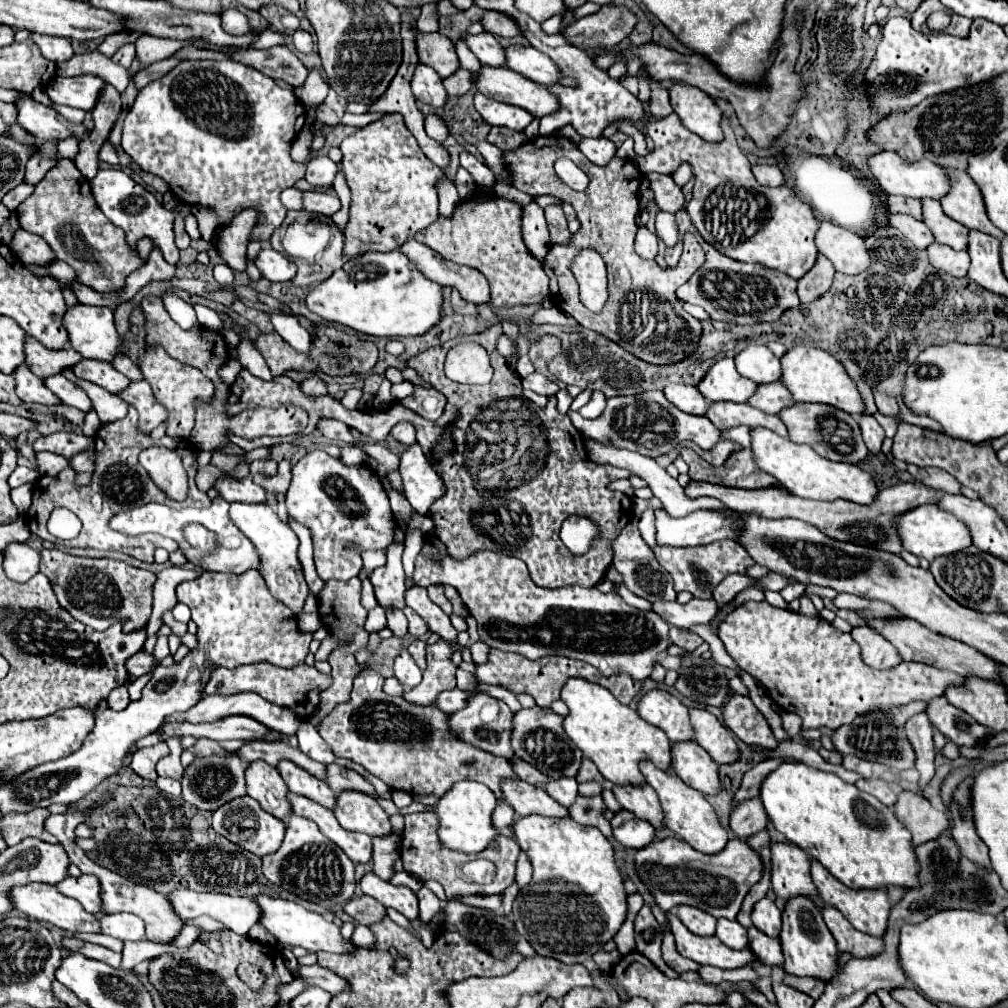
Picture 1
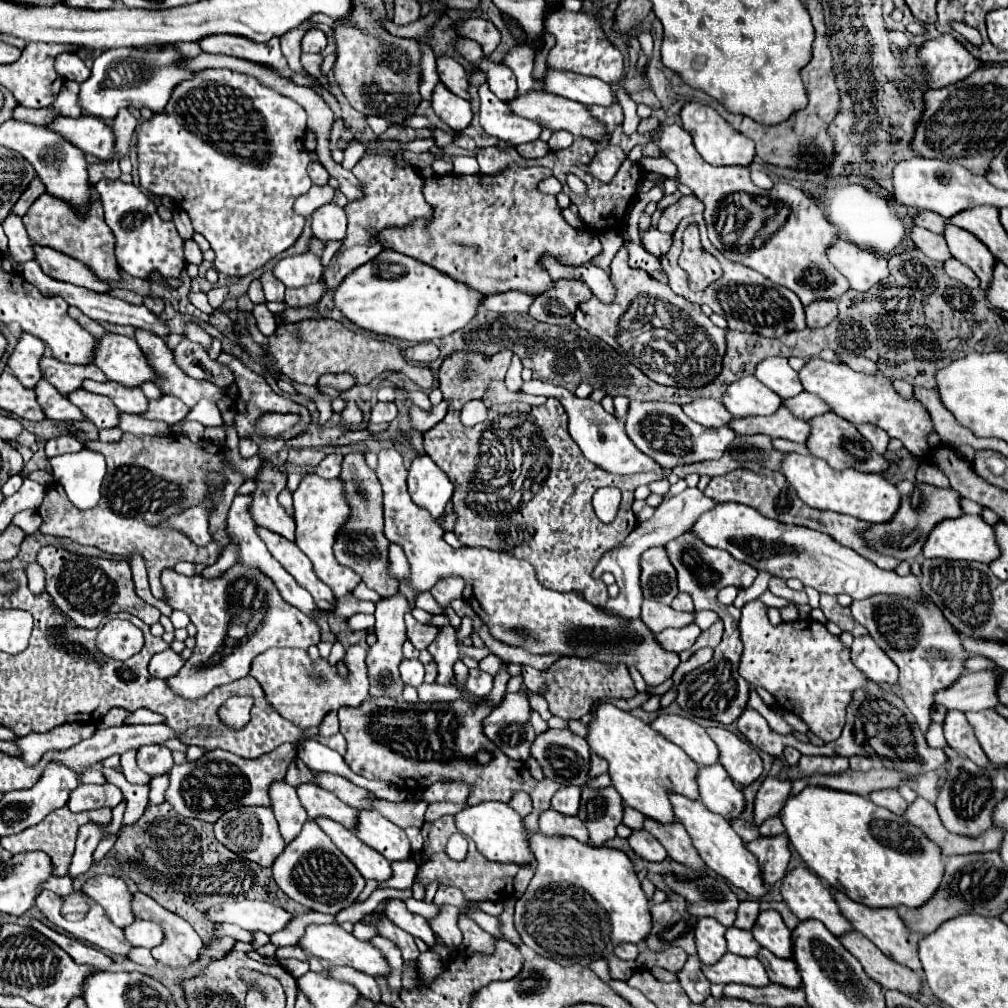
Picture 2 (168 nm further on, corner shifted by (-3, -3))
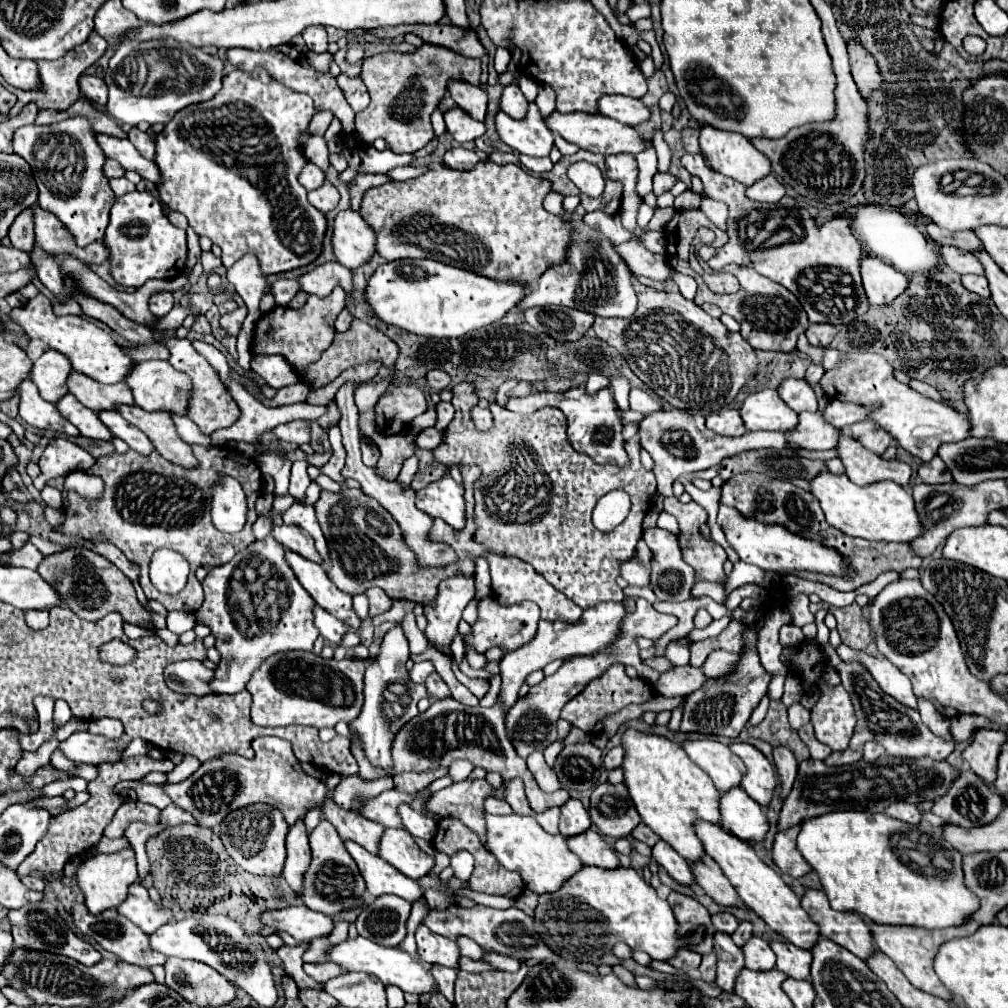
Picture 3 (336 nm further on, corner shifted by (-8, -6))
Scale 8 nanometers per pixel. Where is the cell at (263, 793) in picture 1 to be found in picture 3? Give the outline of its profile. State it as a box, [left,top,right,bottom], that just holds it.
[284,819,310,893]

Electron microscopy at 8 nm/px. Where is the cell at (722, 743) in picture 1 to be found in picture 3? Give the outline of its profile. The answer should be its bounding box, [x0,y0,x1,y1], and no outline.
[730,743,778,807]

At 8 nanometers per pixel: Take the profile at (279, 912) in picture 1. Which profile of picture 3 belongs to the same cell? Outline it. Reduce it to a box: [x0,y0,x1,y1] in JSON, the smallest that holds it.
[328,937,436,993]

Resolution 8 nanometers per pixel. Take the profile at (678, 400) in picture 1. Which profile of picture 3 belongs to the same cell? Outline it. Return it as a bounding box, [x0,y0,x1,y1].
[706,409,746,435]

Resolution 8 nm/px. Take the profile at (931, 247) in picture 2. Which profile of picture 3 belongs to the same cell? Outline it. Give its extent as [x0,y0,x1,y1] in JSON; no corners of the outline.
[940,245,982,275]

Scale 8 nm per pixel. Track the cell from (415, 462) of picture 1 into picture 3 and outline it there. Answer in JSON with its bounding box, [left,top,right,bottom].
[416,473,464,529]

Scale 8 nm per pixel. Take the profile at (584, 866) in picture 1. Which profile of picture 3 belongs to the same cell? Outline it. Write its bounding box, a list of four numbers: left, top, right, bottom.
[534,865,678,965]

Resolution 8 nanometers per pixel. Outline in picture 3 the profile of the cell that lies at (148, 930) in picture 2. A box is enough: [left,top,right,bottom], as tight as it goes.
[150,915,278,1007]

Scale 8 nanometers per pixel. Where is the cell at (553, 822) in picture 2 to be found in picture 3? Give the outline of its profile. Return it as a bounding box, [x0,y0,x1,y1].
[566,829,618,869]

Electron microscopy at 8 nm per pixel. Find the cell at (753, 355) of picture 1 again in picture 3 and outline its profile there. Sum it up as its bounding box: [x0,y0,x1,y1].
[778,377,818,413]

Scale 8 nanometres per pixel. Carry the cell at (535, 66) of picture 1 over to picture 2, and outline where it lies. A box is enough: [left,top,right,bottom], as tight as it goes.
[545,70,617,106]

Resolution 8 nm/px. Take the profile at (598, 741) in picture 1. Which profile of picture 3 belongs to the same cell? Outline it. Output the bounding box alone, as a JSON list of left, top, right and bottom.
[620,727,718,861]

